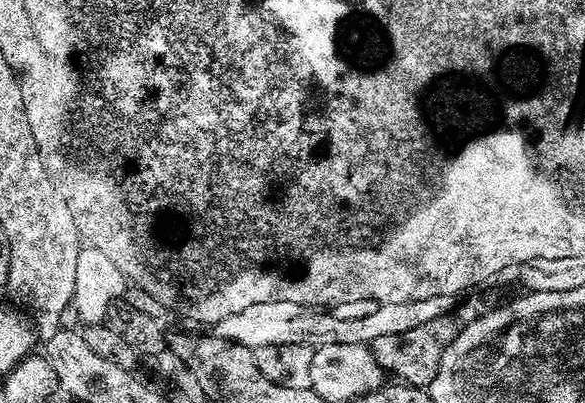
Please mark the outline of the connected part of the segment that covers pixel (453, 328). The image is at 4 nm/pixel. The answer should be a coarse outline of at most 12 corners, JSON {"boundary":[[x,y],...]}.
{"boundary":[[468,295],[453,312],[370,343],[385,374],[432,384],[442,351],[490,305]]}

